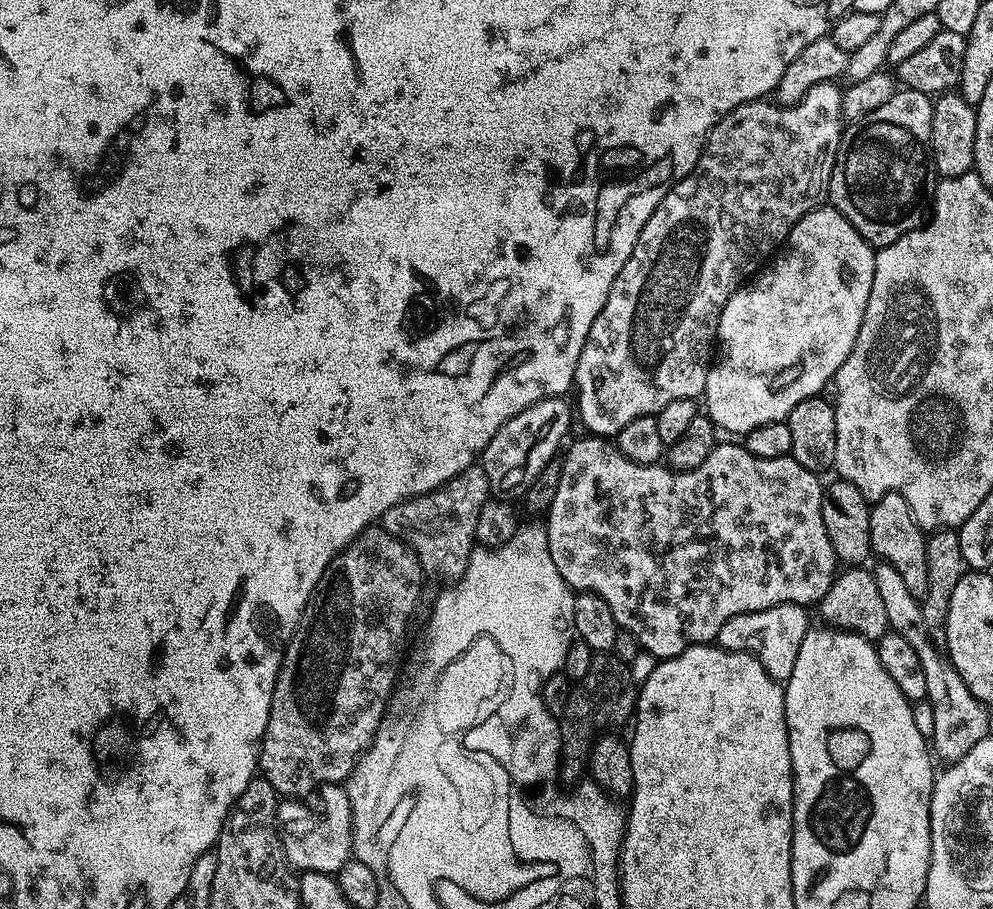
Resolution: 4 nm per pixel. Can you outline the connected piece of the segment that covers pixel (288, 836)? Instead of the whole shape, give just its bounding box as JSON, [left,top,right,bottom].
[274,784,353,874]

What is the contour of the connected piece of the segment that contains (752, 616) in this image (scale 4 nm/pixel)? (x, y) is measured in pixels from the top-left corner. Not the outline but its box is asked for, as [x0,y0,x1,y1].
[715,604,810,682]

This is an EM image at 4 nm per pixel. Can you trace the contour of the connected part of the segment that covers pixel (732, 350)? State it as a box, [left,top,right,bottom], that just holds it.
[702,206,876,434]

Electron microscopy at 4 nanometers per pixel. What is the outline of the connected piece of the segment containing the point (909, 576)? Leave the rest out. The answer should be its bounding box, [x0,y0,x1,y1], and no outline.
[869,492,928,598]

